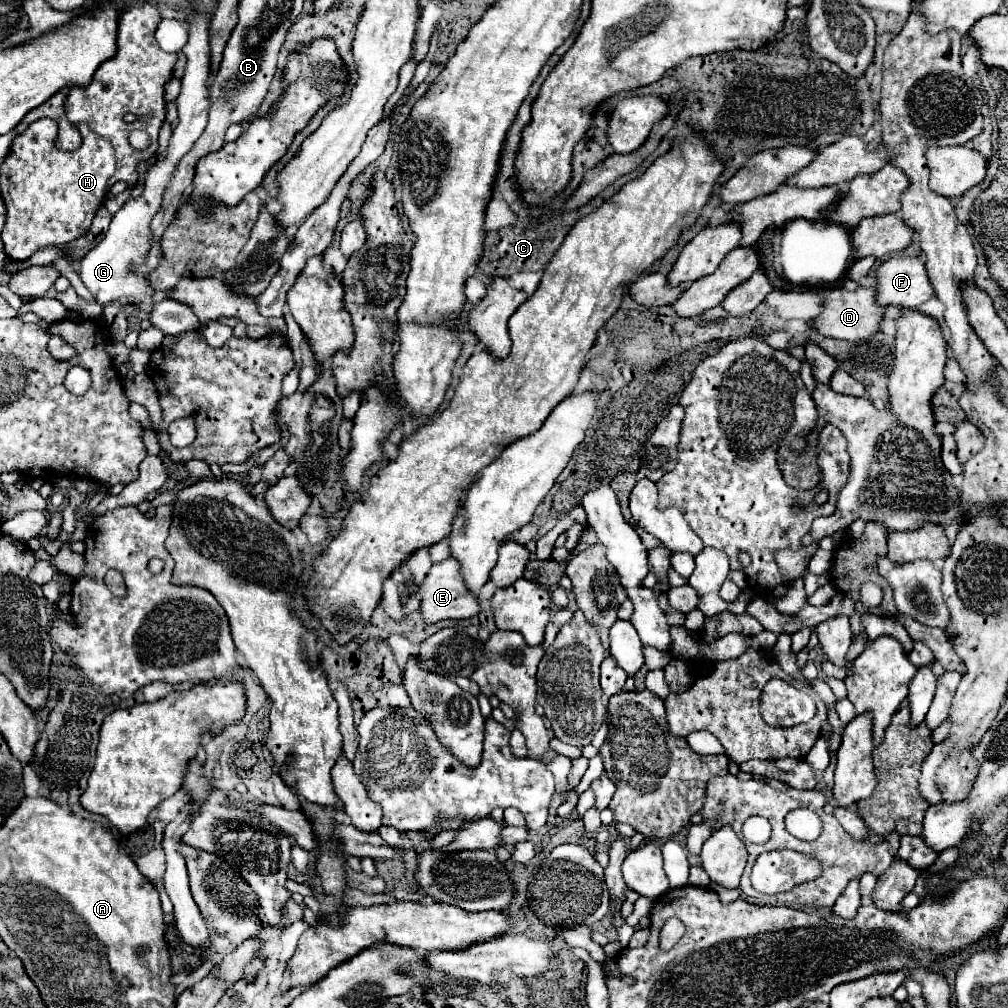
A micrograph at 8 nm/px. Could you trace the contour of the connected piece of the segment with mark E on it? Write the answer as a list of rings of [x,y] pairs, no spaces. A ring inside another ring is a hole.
[[[448,557],[446,561],[432,565],[426,579],[418,587],[420,589],[418,591],[420,601],[422,601],[420,603],[420,613],[422,613],[422,619],[424,619],[426,625],[432,625],[432,623],[438,623],[438,621],[444,621],[444,619],[468,619],[468,617],[474,617],[480,611],[478,599],[466,589],[458,567],[460,567],[458,561]]]

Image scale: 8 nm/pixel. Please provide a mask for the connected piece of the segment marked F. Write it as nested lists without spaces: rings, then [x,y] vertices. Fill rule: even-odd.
[[[892,257],[876,267],[876,301],[882,307],[896,305],[916,309],[930,297],[934,289],[920,257]]]

